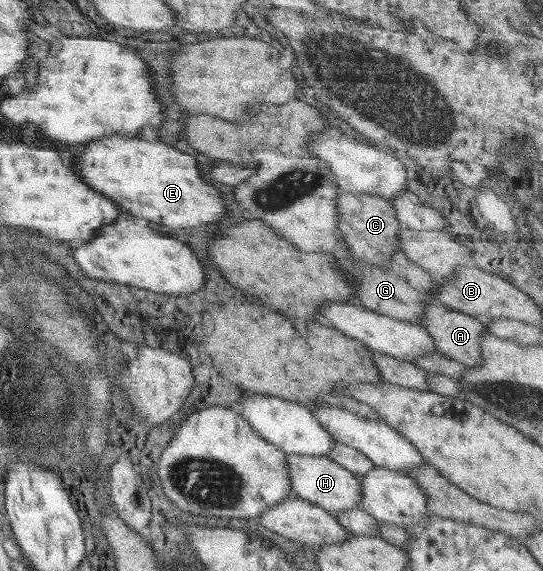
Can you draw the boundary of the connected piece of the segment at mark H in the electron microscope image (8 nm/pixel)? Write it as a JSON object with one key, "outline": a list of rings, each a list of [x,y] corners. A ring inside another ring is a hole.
{"outline":[[[288,454],[288,457],[290,458],[291,483],[295,489],[294,494],[299,498],[310,501],[335,515],[361,508],[363,481],[359,475],[333,461],[329,455]]]}

